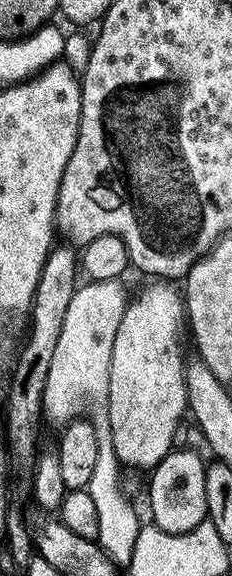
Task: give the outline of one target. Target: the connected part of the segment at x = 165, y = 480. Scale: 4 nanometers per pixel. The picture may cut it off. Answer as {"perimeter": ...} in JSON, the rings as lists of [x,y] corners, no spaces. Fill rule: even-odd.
{"perimeter":[[[175,448],[155,466],[150,478],[150,514],[153,525],[168,534],[186,534],[207,521],[204,476],[207,463],[194,450]]]}

